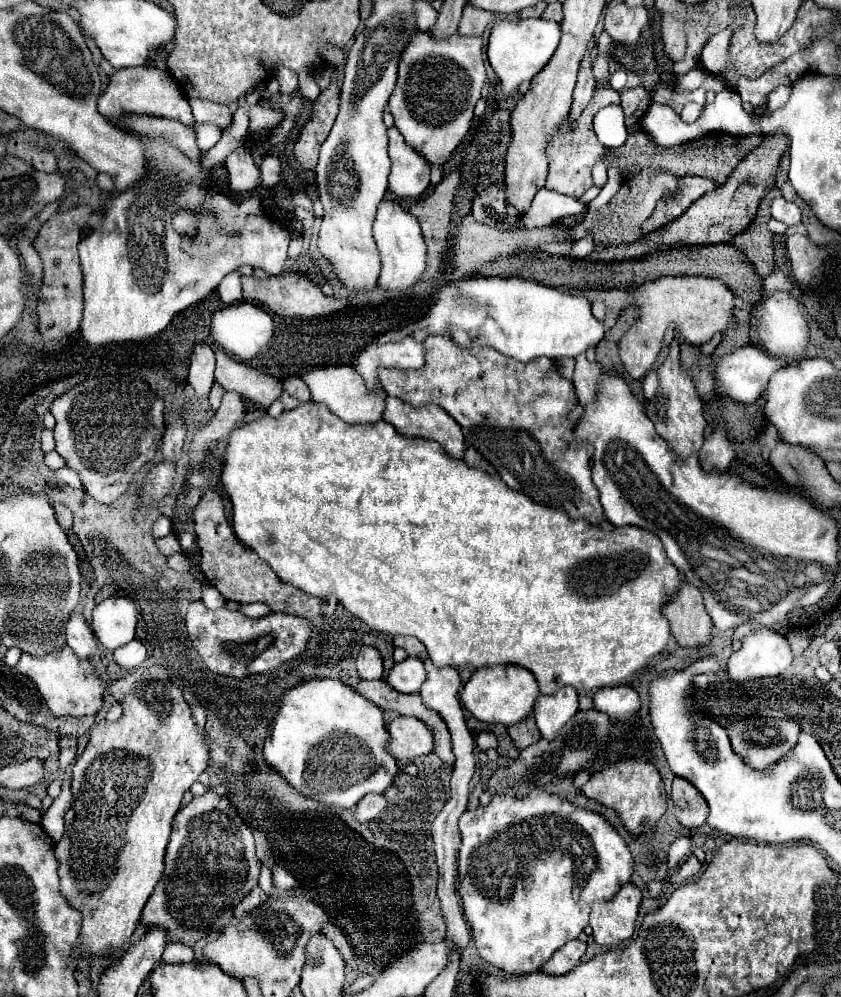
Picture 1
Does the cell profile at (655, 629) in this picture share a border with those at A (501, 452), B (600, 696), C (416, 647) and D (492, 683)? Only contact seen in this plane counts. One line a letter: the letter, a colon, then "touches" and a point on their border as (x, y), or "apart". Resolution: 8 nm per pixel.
A: touches (547, 505)
B: touches (609, 685)
C: touches (414, 637)
D: touches (516, 665)

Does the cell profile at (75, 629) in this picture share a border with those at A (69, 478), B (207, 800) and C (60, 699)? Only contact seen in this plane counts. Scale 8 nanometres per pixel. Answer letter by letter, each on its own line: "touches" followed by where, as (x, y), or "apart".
A: apart
B: apart
C: touches (80, 657)

